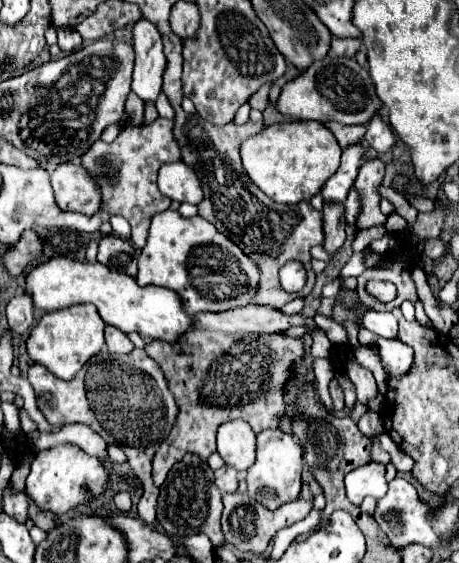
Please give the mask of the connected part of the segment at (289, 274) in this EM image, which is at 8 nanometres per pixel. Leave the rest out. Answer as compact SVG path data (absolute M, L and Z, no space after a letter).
M288 262L288 264L284 264L282 270L280 270L280 280L284 280L284 288L286 288L288 292L296 292L296 290L300 290L300 288L304 286L304 282L306 282L306 272L304 272L302 264L298 264L298 262Z

